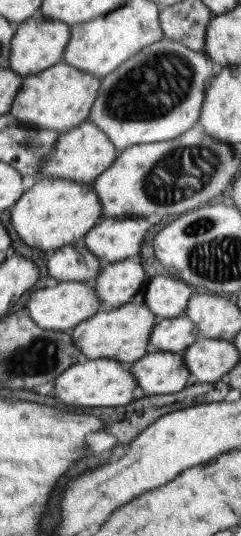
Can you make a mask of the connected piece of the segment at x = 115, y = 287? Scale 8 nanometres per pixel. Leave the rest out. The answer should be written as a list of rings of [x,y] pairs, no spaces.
[[[130,259],[105,265],[108,267],[102,267],[93,286],[100,296],[101,311],[110,311],[128,303],[144,287],[146,271]]]

